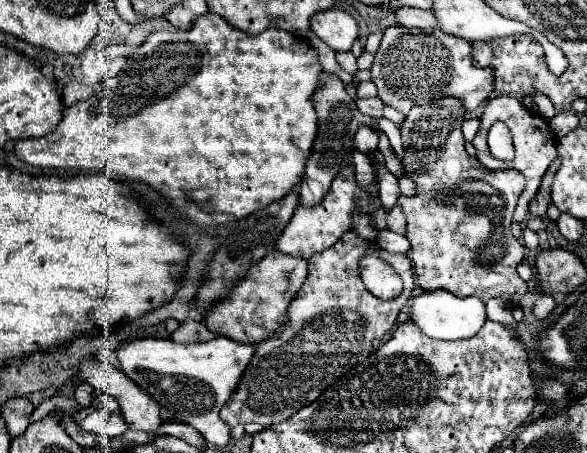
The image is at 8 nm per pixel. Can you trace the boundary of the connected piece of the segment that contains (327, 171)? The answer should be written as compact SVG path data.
M326 75L326 83L322 89L316 91L314 103L316 103L320 127L318 127L318 137L314 141L314 153L310 155L310 159L306 163L306 175L300 183L300 203L306 207L318 205L322 201L322 197L326 195L326 191L330 189L330 183L338 175L338 171L352 161L352 139L354 139L354 133L358 131L358 127L362 123L366 123L366 125L378 129L374 117L366 117L364 113L358 111L354 99L346 93L344 83L336 75Z

